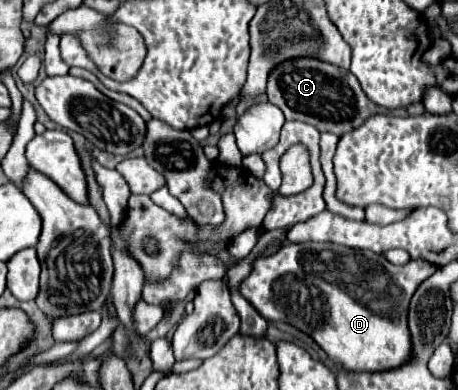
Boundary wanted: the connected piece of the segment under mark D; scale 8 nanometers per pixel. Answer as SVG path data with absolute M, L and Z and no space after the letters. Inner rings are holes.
M328 242L284 244L276 254L252 262L250 274L240 282L238 292L258 310L268 322L288 322L308 334L334 362L346 372L384 372L412 360L412 338L408 332L408 302L418 284L436 272L436 266L426 260L410 260L404 266L390 264L382 254L354 250ZM340 282L364 282L364 300L354 298L350 286Z

